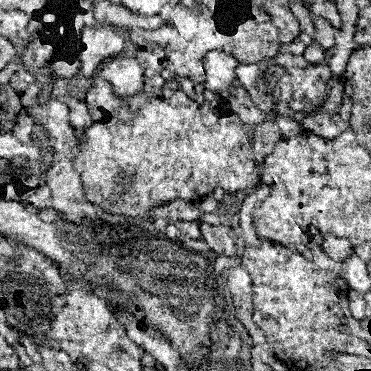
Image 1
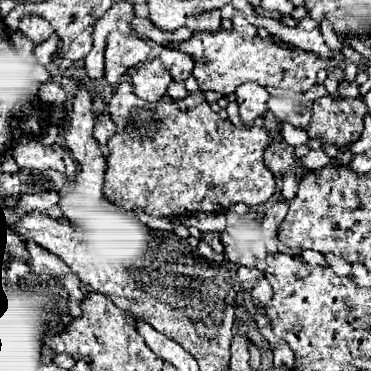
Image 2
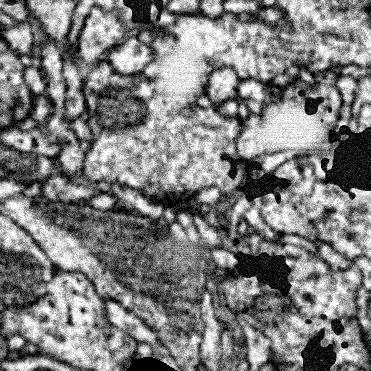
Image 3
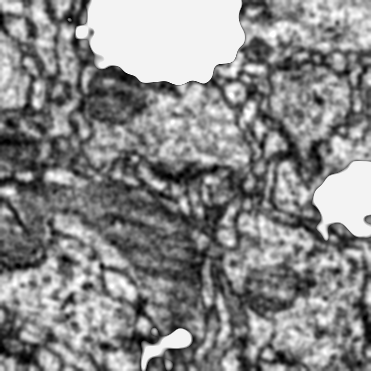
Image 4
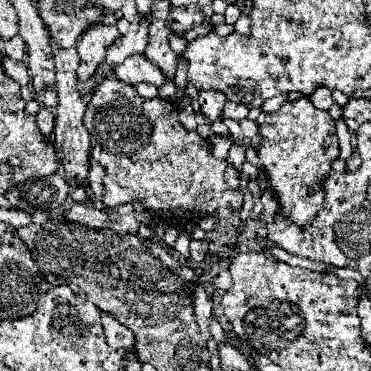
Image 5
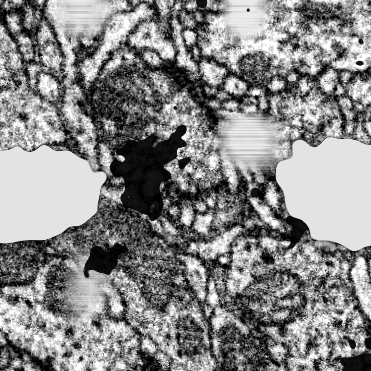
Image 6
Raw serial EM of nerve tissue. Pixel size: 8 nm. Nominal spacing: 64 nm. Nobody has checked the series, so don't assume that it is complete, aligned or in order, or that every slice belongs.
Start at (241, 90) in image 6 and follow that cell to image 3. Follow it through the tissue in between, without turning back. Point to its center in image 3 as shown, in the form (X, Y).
(248, 89)

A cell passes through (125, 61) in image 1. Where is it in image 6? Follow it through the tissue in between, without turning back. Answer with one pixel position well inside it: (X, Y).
(153, 34)

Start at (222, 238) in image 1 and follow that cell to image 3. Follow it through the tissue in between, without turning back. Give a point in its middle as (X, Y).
(208, 234)

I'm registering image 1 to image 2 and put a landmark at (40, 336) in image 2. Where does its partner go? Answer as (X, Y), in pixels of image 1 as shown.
(20, 326)

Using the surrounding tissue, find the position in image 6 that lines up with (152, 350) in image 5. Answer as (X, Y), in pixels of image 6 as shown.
(151, 324)

